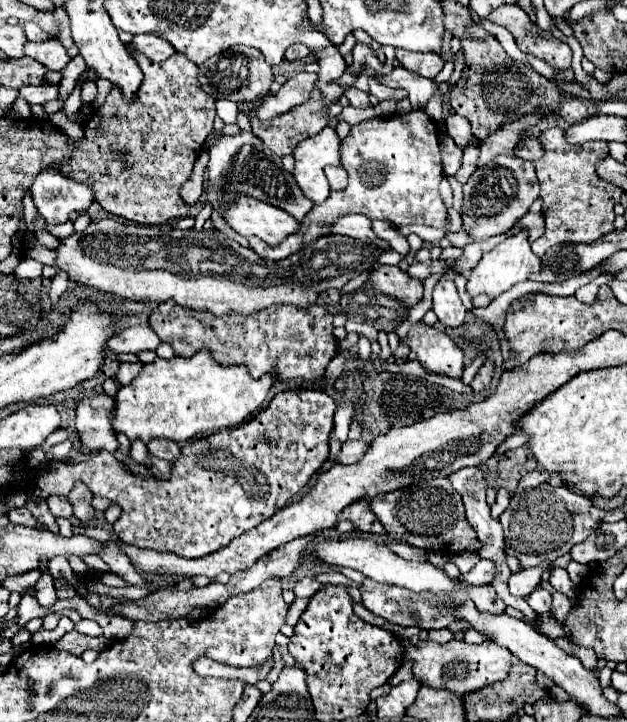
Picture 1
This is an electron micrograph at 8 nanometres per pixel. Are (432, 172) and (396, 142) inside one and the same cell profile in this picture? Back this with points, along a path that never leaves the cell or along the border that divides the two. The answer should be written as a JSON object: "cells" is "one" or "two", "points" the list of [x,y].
{"cells":"one","points":[[410,163]]}

